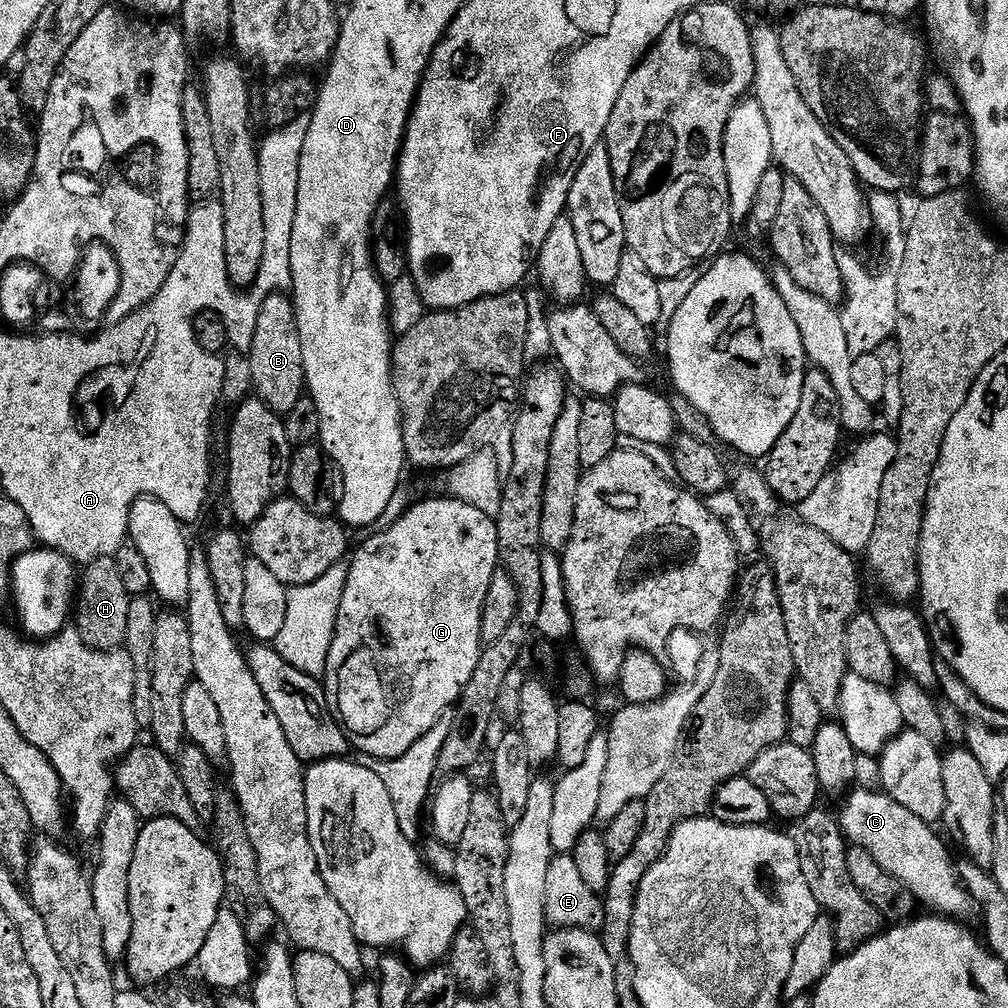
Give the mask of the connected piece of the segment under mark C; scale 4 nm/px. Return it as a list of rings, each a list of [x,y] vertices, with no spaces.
[[[853,791],[844,809],[838,812],[838,823],[849,845],[866,850],[886,874],[898,878],[904,891],[911,892],[917,901],[929,904],[933,913],[957,921],[967,921],[971,912],[977,911],[972,893],[960,881],[957,865],[944,845],[944,840],[933,825],[926,823],[918,814],[910,814],[906,806],[898,806],[883,791]]]

